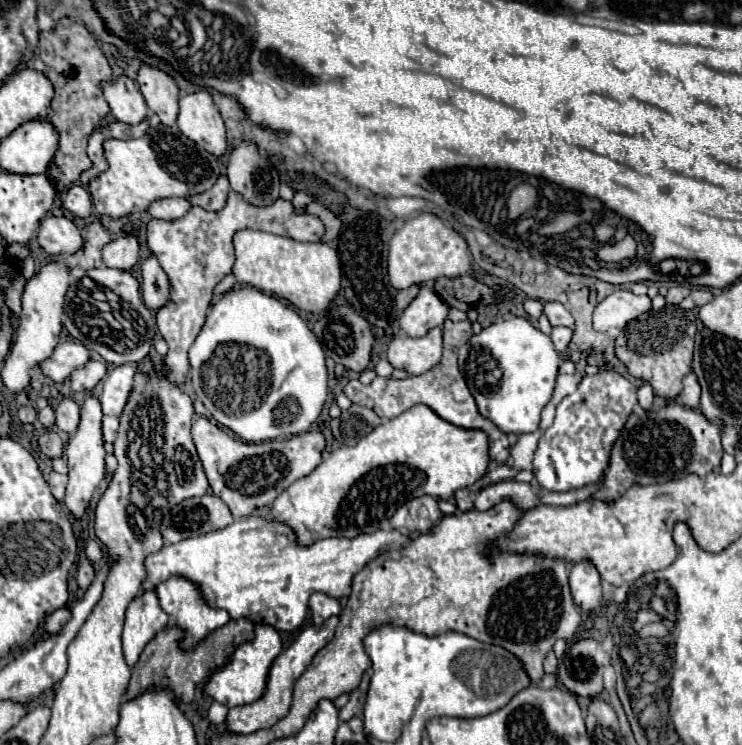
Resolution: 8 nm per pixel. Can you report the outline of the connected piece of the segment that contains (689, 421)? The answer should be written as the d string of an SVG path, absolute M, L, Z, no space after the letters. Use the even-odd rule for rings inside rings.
M668 404L650 412L638 410L628 418L620 438L616 440L610 466L604 474L604 486L594 498L612 502L632 484L664 484L668 480L684 478L686 474L704 476L720 466L722 454L724 448L720 440L720 426L716 422L704 420L700 412L680 404Z

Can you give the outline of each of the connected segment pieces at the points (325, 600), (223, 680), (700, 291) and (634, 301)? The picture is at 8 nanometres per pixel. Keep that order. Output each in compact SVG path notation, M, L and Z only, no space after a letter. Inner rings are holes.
M316 592L316 596L312 596L310 608L312 608L312 622L314 622L316 626L322 624L324 620L328 620L330 616L340 616L340 612L342 612L340 602L338 602L336 598L324 596L324 594L320 594L320 592Z
M258 624L254 628L254 636L256 636L254 640L244 642L236 648L236 652L232 654L232 660L224 668L220 668L220 672L214 672L208 686L206 686L206 692L216 702L220 702L228 708L242 706L242 704L252 704L264 694L270 666L272 666L274 658L282 652L282 640L280 640L280 634L278 634L276 628Z
M694 288L692 294L690 294L690 298L700 308L700 306L704 306L704 304L708 304L712 300L712 294L706 288Z
M618 290L602 300L594 310L594 328L598 332L606 332L610 328L622 330L630 320L650 310L648 296L634 296L628 290Z

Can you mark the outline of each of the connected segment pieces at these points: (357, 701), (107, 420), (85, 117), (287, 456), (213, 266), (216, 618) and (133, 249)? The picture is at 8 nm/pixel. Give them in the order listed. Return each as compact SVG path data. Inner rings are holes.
M366 672L364 678L362 678L362 682L360 682L360 686L350 692L348 704L340 710L340 720L342 720L342 722L346 722L346 720L350 720L350 718L354 718L354 716L362 718L362 708L364 708L366 694L368 694L368 682L370 682L370 672Z
M104 416L102 418L102 436L106 442L114 442L118 432L118 418L116 416Z
M70 18L58 20L54 32L42 32L38 50L44 62L42 74L54 86L54 100L52 100L54 114L50 122L58 132L58 150L48 168L48 178L54 182L56 190L66 190L80 178L84 170L92 166L86 154L86 144L90 134L102 124L102 120L110 112L102 94L102 82L112 80L112 70L98 42L92 38L86 26Z
M198 416L194 420L192 436L212 492L228 504L234 518L244 518L258 508L270 506L284 488L288 488L294 480L308 476L320 464L322 450L326 448L326 440L320 430L308 430L286 440L248 444L218 428L218 424L206 416Z
M236 192L228 194L226 208L220 212L206 212L194 206L184 218L176 222L166 220L150 220L148 222L148 246L152 254L156 254L160 266L170 278L172 294L170 302L156 312L158 330L168 342L168 354L164 358L146 358L140 362L142 374L154 374L158 378L166 378L174 386L182 386L190 372L188 348L196 340L200 328L206 322L208 308L212 304L214 286L228 274L232 274L234 266L234 244L232 236L244 228L276 228L278 236L290 236L298 242L320 242L324 234L324 224L318 216L312 214L296 214L292 202L278 198L268 208L252 208L242 196ZM208 224L208 230L198 230L198 226Z
M166 580L164 584L156 586L156 596L160 600L160 608L170 616L170 622L174 622L182 630L178 646L186 652L194 650L210 632L226 626L230 620L228 612L208 608L208 604L204 604L204 598L200 596L200 588L196 588L196 584L188 584L188 580Z
M128 234L122 240L114 240L104 246L102 262L108 268L132 270L138 264L138 252L140 252L140 246L138 246L136 238L132 234Z

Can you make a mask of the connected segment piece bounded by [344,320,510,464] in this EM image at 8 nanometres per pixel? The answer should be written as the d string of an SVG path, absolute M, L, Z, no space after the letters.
M446 320L442 326L442 334L444 334L444 354L442 360L428 372L420 374L420 376L410 376L406 380L394 380L394 378L374 378L372 384L364 386L360 380L350 380L344 386L344 394L358 406L366 406L372 408L380 418L396 418L398 414L406 412L408 408L412 408L414 404L426 404L428 408L432 408L442 420L466 428L466 430L482 430L488 436L488 456L492 462L496 464L504 464L510 456L510 438L506 434L502 434L490 420L484 420L484 416L480 416L476 402L472 400L472 394L468 392L468 386L458 370L458 350L460 346L464 346L470 338L472 338L472 324L466 322L450 322Z

